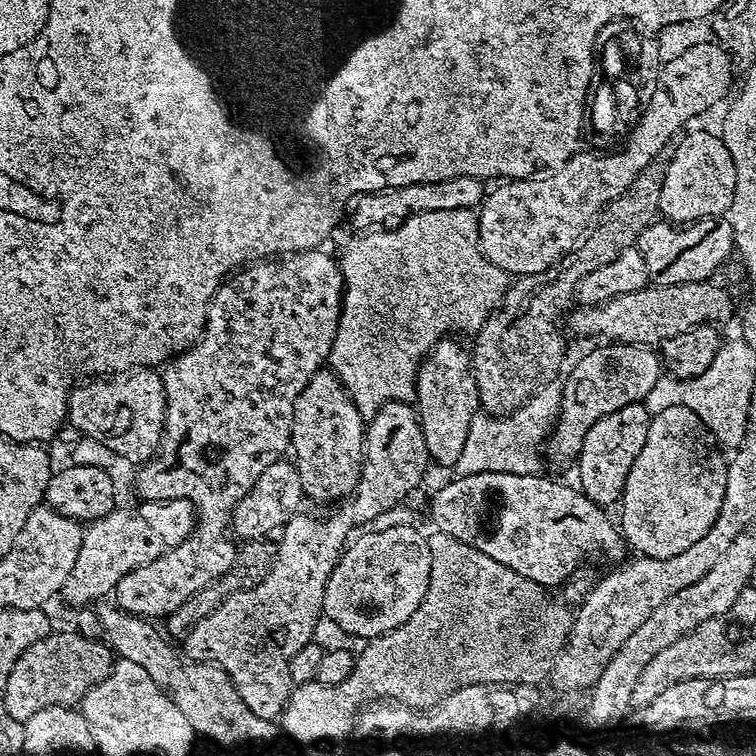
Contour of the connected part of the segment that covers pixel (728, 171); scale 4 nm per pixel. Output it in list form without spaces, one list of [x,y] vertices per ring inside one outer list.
[[[692,130],[675,145],[677,148],[658,192],[659,215],[673,225],[686,226],[708,216],[725,215],[732,203],[737,180],[733,158],[723,137],[712,132]]]

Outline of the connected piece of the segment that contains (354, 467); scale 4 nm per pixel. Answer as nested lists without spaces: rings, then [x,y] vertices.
[[[325,370],[325,372],[316,372],[308,380],[308,385],[301,390],[300,393],[295,393],[292,402],[292,439],[290,441],[291,451],[296,451],[296,458],[294,457],[294,465],[297,474],[300,475],[301,490],[303,495],[309,500],[340,500],[343,496],[346,498],[351,497],[356,491],[356,483],[360,480],[360,470],[362,467],[361,461],[358,459],[358,454],[364,451],[364,434],[366,431],[365,421],[362,419],[362,413],[357,408],[356,403],[352,401],[351,396],[344,390],[344,385],[340,383],[340,379],[336,376],[335,372]]]

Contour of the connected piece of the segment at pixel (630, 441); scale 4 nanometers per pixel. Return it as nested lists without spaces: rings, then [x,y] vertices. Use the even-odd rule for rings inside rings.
[[[640,402],[622,406],[614,410],[614,414],[606,414],[601,420],[594,422],[594,426],[590,426],[578,457],[578,487],[594,503],[601,506],[619,505],[624,495],[624,483],[630,474],[630,466],[634,466],[634,458],[638,458],[638,450],[642,450],[644,445],[650,419],[650,412],[644,406]]]

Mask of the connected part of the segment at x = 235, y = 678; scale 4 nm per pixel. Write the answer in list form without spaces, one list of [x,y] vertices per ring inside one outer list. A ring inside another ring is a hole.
[[[279,556],[280,563],[276,566],[275,572],[269,577],[268,581],[263,581],[262,585],[254,585],[253,588],[248,588],[244,592],[236,592],[230,598],[226,598],[226,602],[222,602],[222,606],[218,606],[218,610],[214,610],[214,614],[210,614],[206,618],[202,618],[202,622],[198,622],[193,626],[183,637],[182,643],[188,653],[187,659],[190,661],[203,661],[221,668],[228,679],[232,681],[233,686],[236,687],[237,694],[241,696],[241,700],[254,712],[254,714],[261,716],[263,719],[268,719],[271,722],[279,717],[280,713],[284,711],[285,704],[289,703],[294,687],[294,677],[291,674],[291,658],[296,655],[298,650],[302,649],[313,639],[312,631],[316,628],[316,619],[321,619],[322,609],[324,607],[324,587],[328,581],[328,576],[332,572],[332,563],[329,560],[323,560],[320,556]]]

